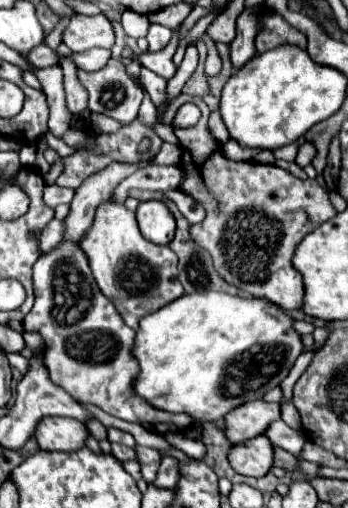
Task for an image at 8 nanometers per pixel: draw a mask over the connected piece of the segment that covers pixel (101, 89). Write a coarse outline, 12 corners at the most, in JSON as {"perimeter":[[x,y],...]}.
{"perimeter":[[120,59],[78,79],[90,111],[136,119],[144,93]]}

